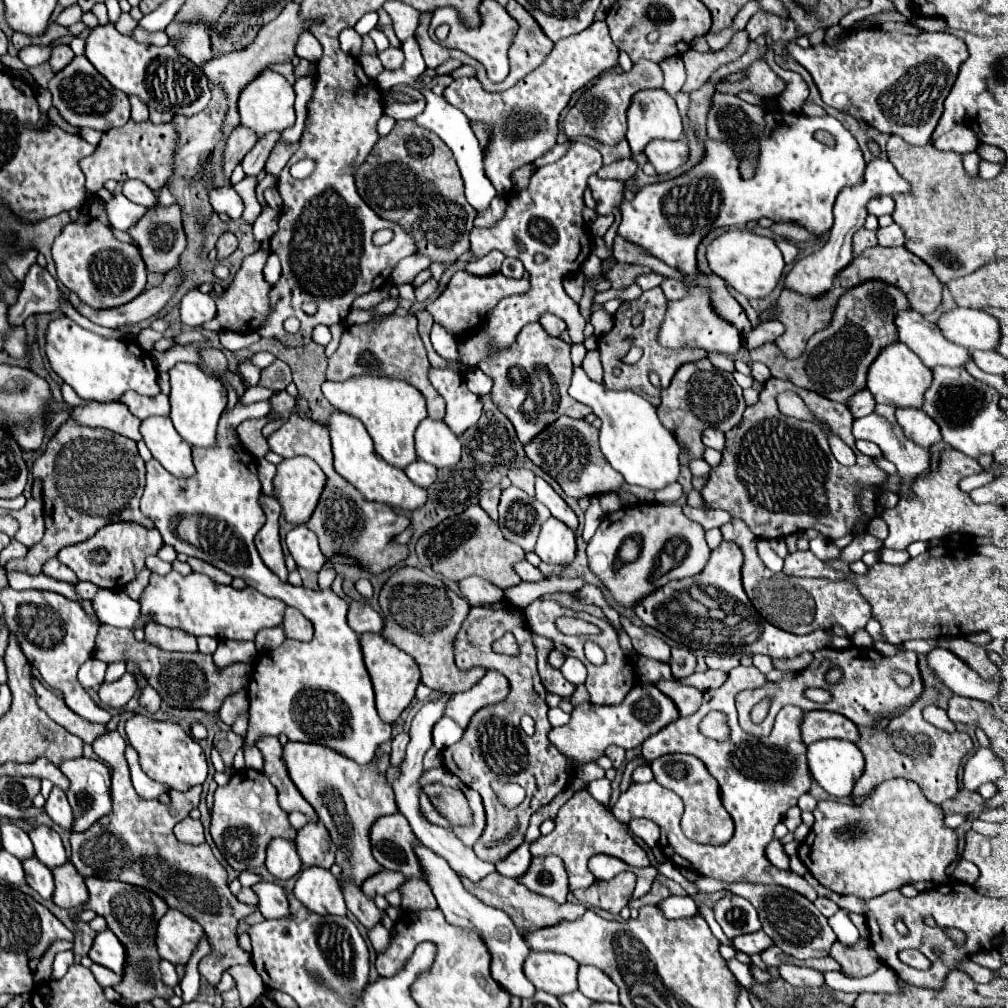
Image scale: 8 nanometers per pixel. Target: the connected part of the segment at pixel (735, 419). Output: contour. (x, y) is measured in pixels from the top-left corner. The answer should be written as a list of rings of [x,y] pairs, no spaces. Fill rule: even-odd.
[[[700,359],[700,361],[684,363],[676,371],[668,391],[664,391],[662,395],[662,405],[658,407],[658,415],[662,425],[680,443],[686,445],[686,453],[680,455],[680,463],[686,465],[690,457],[696,457],[696,459],[702,457],[702,451],[704,451],[702,431],[706,427],[716,427],[726,433],[740,423],[744,409],[746,409],[746,403],[742,397],[742,387],[734,381],[732,373],[716,369],[708,359]]]

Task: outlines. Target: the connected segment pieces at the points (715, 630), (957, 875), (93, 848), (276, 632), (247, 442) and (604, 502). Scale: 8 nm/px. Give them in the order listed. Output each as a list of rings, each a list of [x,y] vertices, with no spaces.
[[[722,541],[712,549],[706,567],[688,579],[666,583],[634,605],[636,615],[670,639],[684,643],[688,649],[706,649],[716,653],[746,653],[768,655],[776,659],[794,659],[804,651],[818,651],[830,645],[830,629],[818,629],[808,635],[794,635],[770,625],[748,601],[740,579],[742,555],[734,543]]]
[[[962,859],[962,861],[958,863],[958,867],[954,869],[952,877],[954,877],[956,881],[964,881],[964,883],[974,885],[974,883],[976,883],[976,879],[978,879],[978,867],[976,867],[974,863],[970,863],[970,861],[964,861],[964,859]]]
[[[110,731],[94,741],[96,755],[112,767],[112,811],[96,821],[88,831],[70,835],[70,861],[82,877],[116,879],[144,887],[162,897],[170,909],[178,909],[184,915],[196,919],[204,927],[212,947],[210,955],[200,959],[198,971],[208,979],[208,983],[216,985],[228,967],[251,964],[252,957],[238,947],[236,927],[238,921],[254,913],[256,907],[240,903],[230,893],[226,869],[216,861],[210,845],[184,845],[172,833],[172,827],[198,807],[202,786],[194,786],[186,792],[171,790],[168,793],[170,803],[160,803],[158,799],[148,801],[140,797],[132,787],[128,765],[124,763],[124,747],[126,743],[118,731]]]
[[[272,627],[272,629],[262,629],[260,633],[256,633],[254,643],[256,643],[256,649],[258,649],[258,651],[266,653],[266,651],[272,651],[272,649],[280,647],[284,639],[286,639],[286,637],[284,637],[282,627]]]
[[[262,417],[260,419],[250,419],[250,421],[244,421],[240,427],[238,427],[238,437],[240,441],[244,443],[244,447],[258,459],[262,459],[270,449],[268,449],[268,443],[266,439],[262,437],[262,427],[268,423],[268,417]]]
[[[606,493],[600,497],[600,505],[604,509],[604,513],[612,513],[618,509],[618,495],[616,493]]]

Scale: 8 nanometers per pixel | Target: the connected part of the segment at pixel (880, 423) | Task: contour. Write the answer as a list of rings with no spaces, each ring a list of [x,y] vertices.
[[[874,413],[860,417],[854,421],[852,433],[856,439],[876,443],[882,449],[884,457],[896,465],[898,473],[904,479],[900,487],[902,495],[910,495],[910,485],[914,477],[930,467],[930,449],[904,437],[902,429],[888,423],[884,417],[878,417]]]

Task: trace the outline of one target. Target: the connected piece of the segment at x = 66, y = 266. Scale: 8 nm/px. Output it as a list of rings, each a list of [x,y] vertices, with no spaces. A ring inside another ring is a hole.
[[[96,199],[82,207],[78,221],[64,227],[52,245],[58,279],[64,287],[80,297],[82,303],[94,309],[112,309],[130,303],[146,287],[146,267],[136,245],[114,239],[104,215],[104,201]]]

